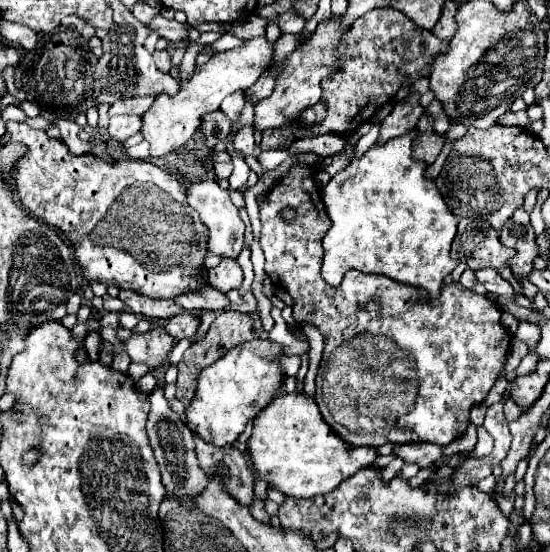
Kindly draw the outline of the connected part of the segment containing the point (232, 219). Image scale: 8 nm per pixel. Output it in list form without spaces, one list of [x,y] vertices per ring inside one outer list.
[[[201,181],[191,185],[187,193],[189,193],[189,205],[199,211],[201,221],[209,227],[209,251],[219,253],[223,257],[237,257],[243,247],[245,223],[239,217],[239,211],[231,201],[229,191],[221,189],[217,181]]]

